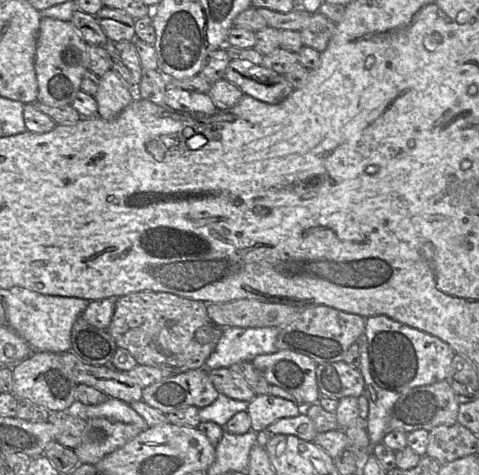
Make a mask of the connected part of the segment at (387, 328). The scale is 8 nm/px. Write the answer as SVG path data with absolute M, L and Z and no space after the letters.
M376 315L376 316L368 317L366 318L366 326L363 334L362 353L361 353L361 362L360 362L361 373L363 375L364 381L367 384L367 394L368 394L368 385L372 384L372 379L380 388L390 391L395 391L400 394L418 386L429 385L436 382L440 382L442 380L450 380L450 367L455 354L456 352L452 349L452 347L449 344L442 341L438 337L429 334L425 331L422 331L418 328L412 327L410 325L407 325L405 323L402 323L385 315Z

